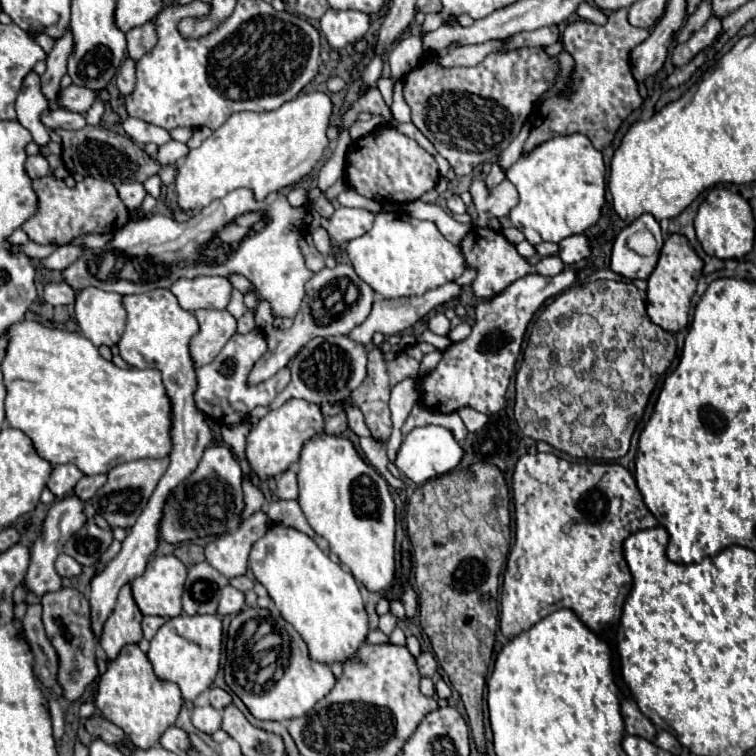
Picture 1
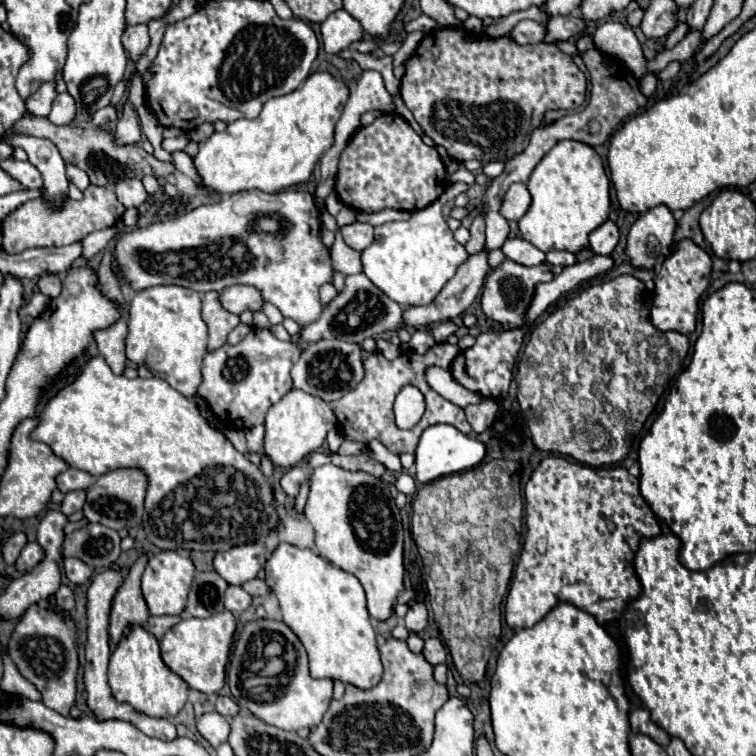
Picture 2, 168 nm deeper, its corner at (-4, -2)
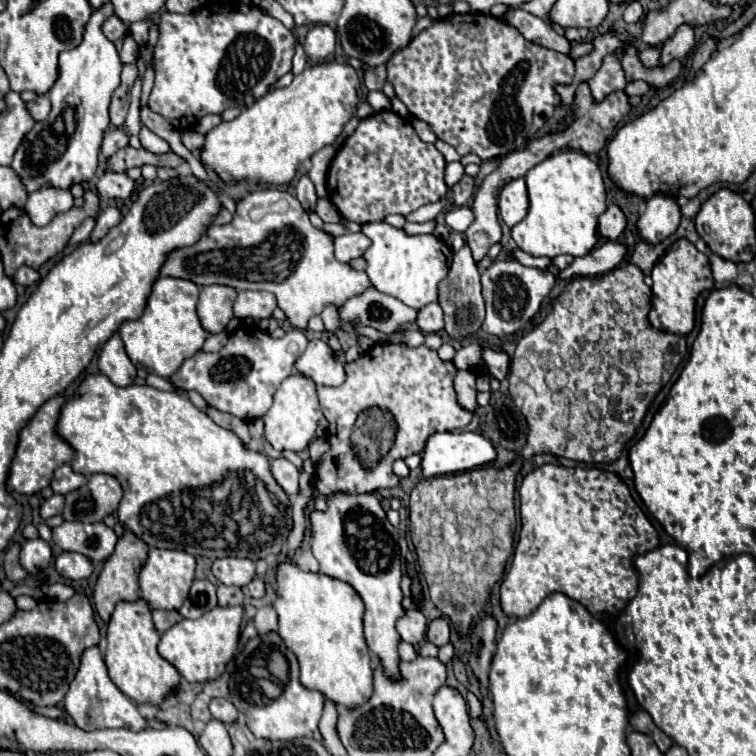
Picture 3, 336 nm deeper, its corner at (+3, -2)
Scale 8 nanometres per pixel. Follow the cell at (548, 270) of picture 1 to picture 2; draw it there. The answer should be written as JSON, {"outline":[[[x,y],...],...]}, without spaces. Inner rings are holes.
{"outline":[[[505,260],[501,266],[497,266],[493,272],[487,274],[487,280],[483,286],[483,296],[481,296],[481,306],[483,306],[485,316],[495,320],[497,324],[501,324],[505,330],[521,328],[525,324],[525,314],[527,314],[527,308],[531,306],[531,300],[535,294],[535,286],[541,282],[549,282],[549,280],[553,280],[553,272],[547,262],[527,268],[513,260]]]}

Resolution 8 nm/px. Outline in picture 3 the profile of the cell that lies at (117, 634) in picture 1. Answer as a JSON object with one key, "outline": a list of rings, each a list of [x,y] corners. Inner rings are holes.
{"outline":[[[126,530],[126,534],[118,540],[114,554],[106,560],[96,588],[94,588],[94,606],[98,616],[108,624],[114,608],[118,602],[136,602],[140,598],[140,590],[138,590],[138,572],[142,568],[142,564],[146,562],[148,556],[148,544],[144,544],[140,538],[136,538],[132,532]]]}

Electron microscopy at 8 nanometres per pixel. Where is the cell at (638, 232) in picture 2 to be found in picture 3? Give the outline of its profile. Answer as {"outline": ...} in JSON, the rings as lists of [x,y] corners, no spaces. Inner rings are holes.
{"outline":[[[654,196],[646,202],[644,214],[636,222],[638,236],[648,244],[660,244],[676,232],[680,224],[680,208],[670,196]]]}

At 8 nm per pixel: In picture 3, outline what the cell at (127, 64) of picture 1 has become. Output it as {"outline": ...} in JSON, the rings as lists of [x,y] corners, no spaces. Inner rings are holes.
{"outline":[[[110,128],[106,130],[104,134],[104,140],[102,140],[102,146],[100,146],[100,158],[108,158],[112,156],[114,152],[118,152],[120,148],[128,146],[128,134],[126,134],[126,128]]]}

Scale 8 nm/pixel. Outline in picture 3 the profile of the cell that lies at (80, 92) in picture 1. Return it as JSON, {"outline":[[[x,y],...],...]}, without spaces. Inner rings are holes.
{"outline":[[[42,94],[42,96],[38,96],[34,102],[28,102],[28,110],[30,110],[32,118],[40,122],[40,120],[46,120],[46,118],[48,118],[48,112],[52,110],[52,104],[50,104],[48,96]]]}

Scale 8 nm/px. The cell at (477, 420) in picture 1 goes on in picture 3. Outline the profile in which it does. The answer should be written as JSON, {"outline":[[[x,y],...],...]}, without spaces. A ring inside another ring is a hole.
{"outline":[[[460,370],[454,378],[454,390],[456,390],[458,404],[464,410],[474,414],[478,408],[478,404],[476,404],[476,374],[472,374],[470,370]]]}

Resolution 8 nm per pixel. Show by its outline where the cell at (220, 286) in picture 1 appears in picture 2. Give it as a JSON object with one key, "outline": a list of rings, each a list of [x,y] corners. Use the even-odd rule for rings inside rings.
{"outline":[[[231,286],[221,292],[221,304],[233,314],[241,314],[245,310],[257,312],[263,308],[263,298],[253,286]]]}

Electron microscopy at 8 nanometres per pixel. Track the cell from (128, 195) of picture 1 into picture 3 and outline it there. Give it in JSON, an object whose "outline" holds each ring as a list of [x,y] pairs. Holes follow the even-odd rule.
{"outline":[[[106,172],[98,180],[98,194],[100,198],[130,198],[134,190],[134,180],[128,174]]]}

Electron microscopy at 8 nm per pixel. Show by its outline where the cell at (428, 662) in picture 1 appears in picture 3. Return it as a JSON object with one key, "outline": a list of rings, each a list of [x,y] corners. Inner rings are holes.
{"outline":[[[438,618],[434,620],[430,626],[428,626],[428,632],[426,632],[426,640],[432,642],[434,646],[444,646],[450,638],[450,626],[448,626],[448,620],[446,618]]]}

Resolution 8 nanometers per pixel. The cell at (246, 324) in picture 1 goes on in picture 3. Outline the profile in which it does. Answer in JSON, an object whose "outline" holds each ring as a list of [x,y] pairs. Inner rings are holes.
{"outline":[[[220,332],[220,334],[214,334],[214,336],[208,336],[202,350],[206,352],[218,352],[224,344],[228,342],[228,334],[226,332]]]}

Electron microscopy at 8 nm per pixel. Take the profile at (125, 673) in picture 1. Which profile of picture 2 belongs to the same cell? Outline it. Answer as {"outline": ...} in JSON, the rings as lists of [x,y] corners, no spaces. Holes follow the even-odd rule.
{"outline":[[[143,626],[125,628],[109,660],[109,686],[117,700],[131,704],[135,710],[153,718],[173,718],[187,702],[189,686],[181,676],[171,672],[159,652],[159,640]]]}

